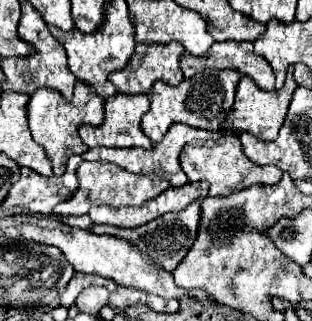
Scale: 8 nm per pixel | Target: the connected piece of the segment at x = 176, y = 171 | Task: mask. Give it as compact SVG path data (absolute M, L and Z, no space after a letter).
M173 124L169 128L169 132L165 134L165 138L155 144L151 150L141 150L141 148L91 148L89 152L83 154L83 160L95 160L95 162L111 162L127 172L133 172L133 174L149 174L149 176L161 176L163 180L167 180L173 188L175 186L185 186L189 180L185 176L185 172L181 170L179 166L179 154L183 150L183 146L189 142L189 140L207 140L207 138L213 138L217 140L221 136L221 132L207 132L207 130L199 130L199 128L191 128L191 126L185 126L185 124Z

